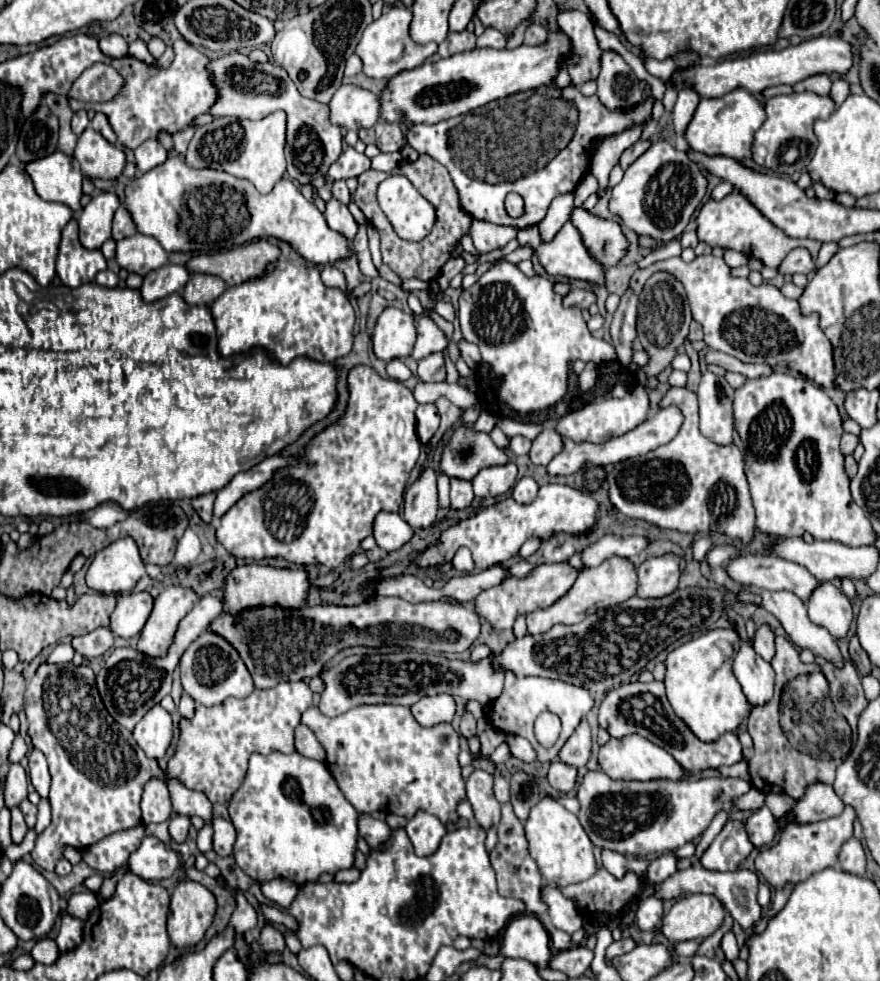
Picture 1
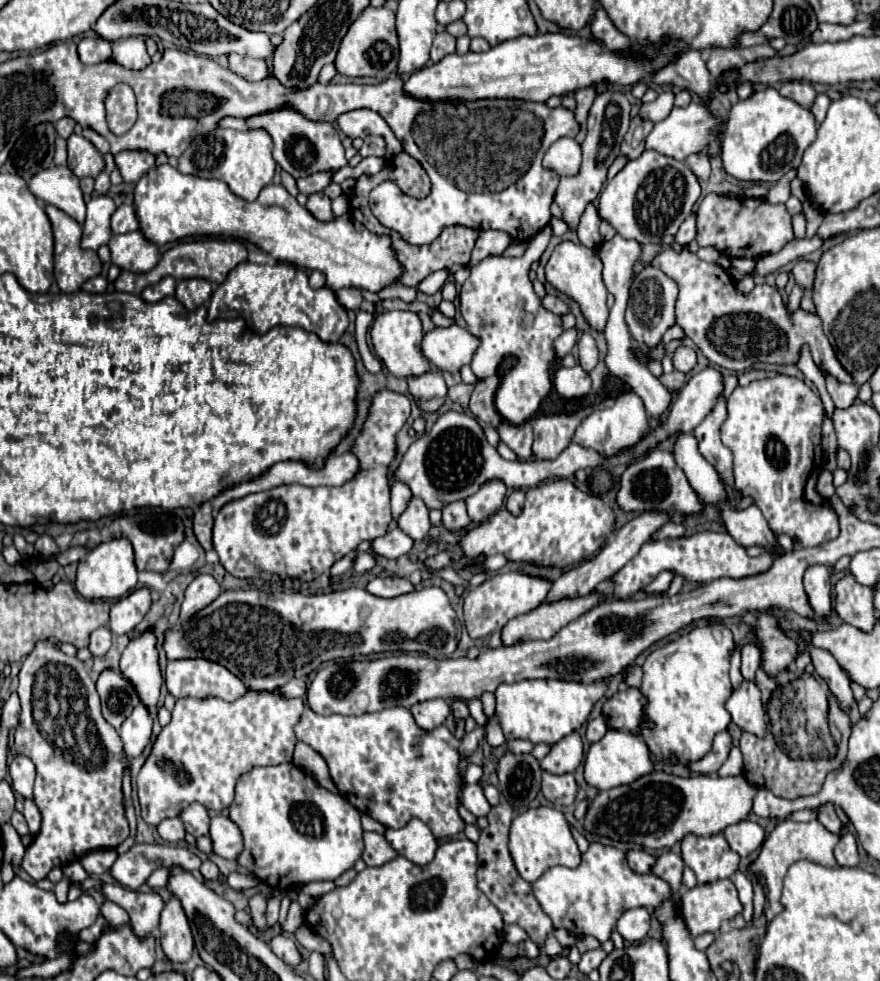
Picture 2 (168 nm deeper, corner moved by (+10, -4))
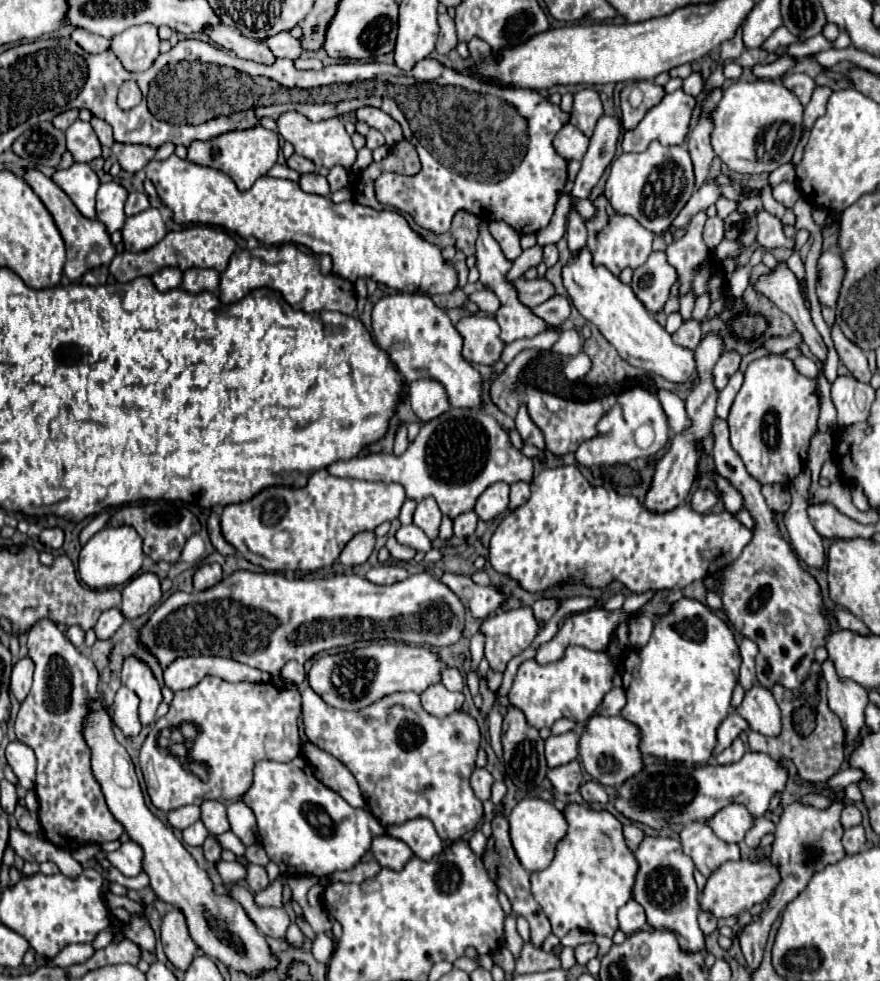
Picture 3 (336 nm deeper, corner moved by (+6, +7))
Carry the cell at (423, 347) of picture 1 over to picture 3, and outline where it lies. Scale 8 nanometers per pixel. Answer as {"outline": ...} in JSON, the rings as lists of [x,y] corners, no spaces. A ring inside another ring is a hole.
{"outline":[[[468,316],[456,324],[464,346],[462,356],[468,362],[478,364],[494,364],[498,362],[504,342],[498,338],[500,326],[494,318],[488,316]]]}

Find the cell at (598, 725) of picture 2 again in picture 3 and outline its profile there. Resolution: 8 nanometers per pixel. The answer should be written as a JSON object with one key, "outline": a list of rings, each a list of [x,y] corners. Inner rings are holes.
{"outline":[[[612,688],[604,696],[604,700],[602,700],[600,708],[598,708],[598,714],[600,716],[618,716],[622,712],[624,704],[626,704],[626,692],[622,688]]]}

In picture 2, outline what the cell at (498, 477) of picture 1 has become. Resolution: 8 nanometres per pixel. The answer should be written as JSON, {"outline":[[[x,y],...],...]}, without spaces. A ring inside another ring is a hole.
{"outline":[[[488,481],[480,487],[478,493],[474,493],[472,497],[466,499],[468,505],[468,515],[472,519],[472,523],[482,523],[486,521],[490,515],[494,515],[496,511],[500,511],[504,507],[504,497],[506,497],[506,487],[500,481]]]}

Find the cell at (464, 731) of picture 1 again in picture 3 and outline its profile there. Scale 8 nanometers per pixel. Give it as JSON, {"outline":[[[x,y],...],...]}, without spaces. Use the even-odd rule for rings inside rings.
{"outline":[[[446,668],[442,674],[442,684],[452,690],[452,692],[462,692],[464,690],[464,678],[456,668]]]}

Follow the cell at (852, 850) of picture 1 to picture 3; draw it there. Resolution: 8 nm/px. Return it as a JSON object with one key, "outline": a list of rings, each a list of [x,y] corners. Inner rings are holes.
{"outline":[[[854,826],[854,828],[848,828],[844,832],[844,838],[842,838],[842,844],[844,844],[844,850],[846,854],[856,854],[864,848],[864,828],[862,826]]]}

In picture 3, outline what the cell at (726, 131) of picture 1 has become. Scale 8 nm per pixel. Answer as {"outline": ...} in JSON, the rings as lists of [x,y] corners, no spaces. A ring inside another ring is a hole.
{"outline":[[[676,90],[672,94],[666,94],[662,98],[662,102],[656,104],[634,130],[624,132],[624,138],[622,138],[624,152],[644,152],[648,148],[648,144],[654,140],[658,140],[664,146],[674,146],[674,144],[682,146],[686,140],[686,134],[690,130],[690,120],[692,120],[694,108],[696,108],[696,98],[688,96],[684,90]]]}

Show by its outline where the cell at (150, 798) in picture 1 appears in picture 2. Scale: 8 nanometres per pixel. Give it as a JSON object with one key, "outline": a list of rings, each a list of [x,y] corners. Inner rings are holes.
{"outline":[[[270,691],[248,693],[232,703],[218,697],[178,699],[172,721],[160,731],[138,773],[142,819],[148,825],[158,825],[168,817],[178,817],[194,801],[214,811],[228,809],[240,775],[252,767],[292,761],[294,725],[302,715],[302,705],[300,697],[282,699]]]}

